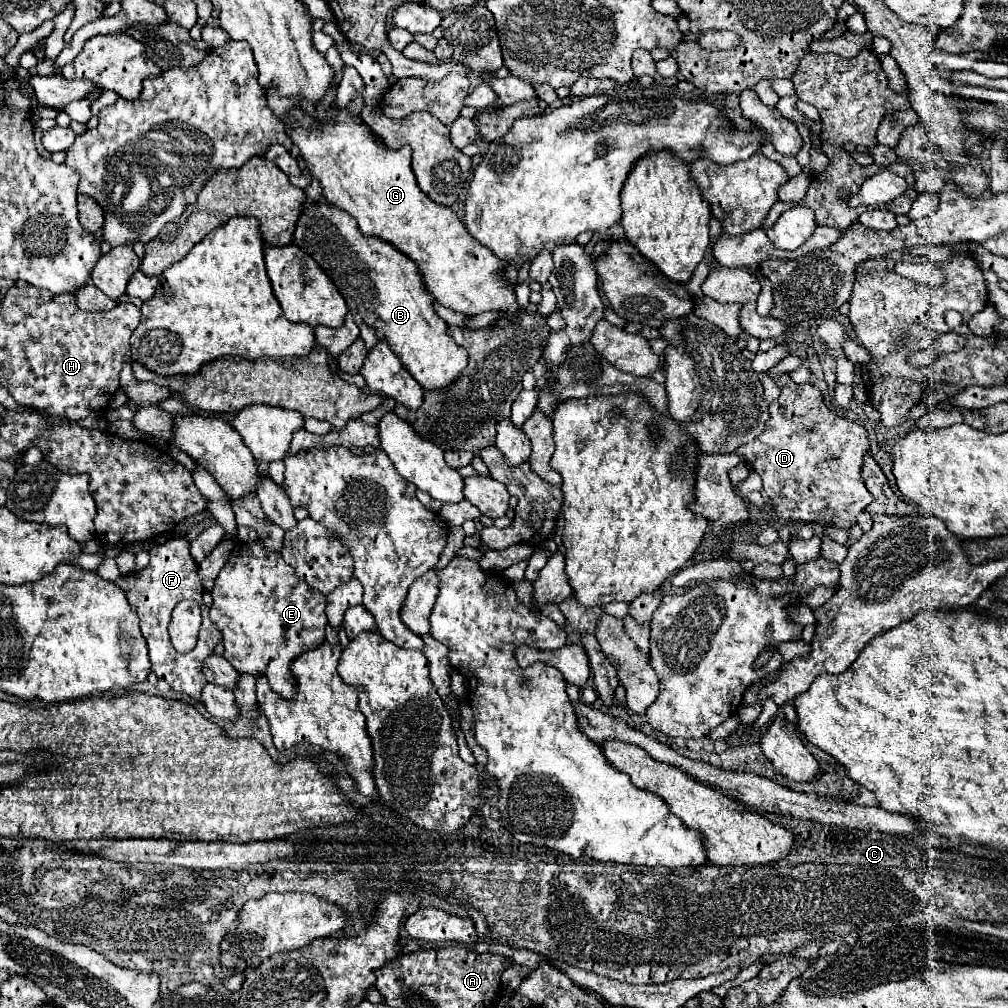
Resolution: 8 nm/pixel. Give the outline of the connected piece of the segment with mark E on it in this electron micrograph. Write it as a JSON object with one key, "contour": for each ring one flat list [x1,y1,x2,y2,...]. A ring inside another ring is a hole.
{"contour":[[258,541,240,543,240,553,230,555,228,565,220,571,218,579,214,581,214,589,210,591,214,603,210,607,210,619,218,625,224,635,224,657,238,673,250,673,254,677,262,675,268,679,272,691,278,691,282,699,296,697,296,679,290,671,290,665,302,651,312,651,324,643,324,629,326,629,326,597,314,591,296,571,284,563,282,555,274,555,266,551]]}

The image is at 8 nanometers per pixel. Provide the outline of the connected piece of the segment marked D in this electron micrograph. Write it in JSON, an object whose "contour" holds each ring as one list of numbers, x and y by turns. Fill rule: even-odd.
{"contour":[[784,373,776,379,776,385,782,389,782,393,774,403,770,403,770,419,766,421,764,431,752,443,742,445,736,453,746,459,750,469,760,473,764,491,772,499,778,517,784,521,806,521,850,529,856,523,856,515,866,511,866,507,874,501,860,475,864,457,870,449,868,431,858,423,834,415,824,405,820,391,812,383,798,385,788,373]]}

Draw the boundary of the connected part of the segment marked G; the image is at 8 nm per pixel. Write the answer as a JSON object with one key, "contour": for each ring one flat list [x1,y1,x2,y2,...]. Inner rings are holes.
{"contour":[[348,105,346,109,340,109,336,121,324,119,322,127,316,123,312,129,302,129,302,127,290,129,290,139,300,147,302,159,306,161,308,171,320,181,324,201,350,213,356,219,358,229,364,235,380,237,382,241,394,245,400,253,410,257,418,265,418,273,422,275,426,291,434,295,438,303,442,303,444,307,456,313,462,313,464,317,474,317,478,313,496,311,498,317,506,319,508,323,520,323,518,311,522,307,516,301,514,285,506,281,506,275,504,275,506,263,498,259,488,247,478,243,466,231,464,223,450,207,442,207,426,199,426,195,418,191,418,185,416,185,416,179,410,167,410,159,412,159,410,147,390,151,384,145,380,145,374,139,370,127,362,123,362,119,358,117,358,111,352,105]]}

